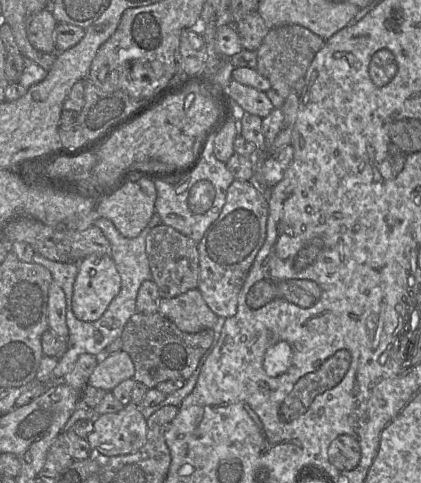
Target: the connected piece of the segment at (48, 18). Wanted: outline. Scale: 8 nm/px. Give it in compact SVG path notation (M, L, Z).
M48 8L31 17L27 25L27 36L36 50L44 53L56 51L55 28L57 23Z

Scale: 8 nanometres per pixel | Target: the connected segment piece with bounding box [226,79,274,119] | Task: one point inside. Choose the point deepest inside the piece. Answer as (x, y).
(249, 99)

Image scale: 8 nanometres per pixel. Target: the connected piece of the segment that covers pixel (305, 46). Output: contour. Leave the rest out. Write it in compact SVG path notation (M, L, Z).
M297 24L271 29L257 50L257 71L270 81L272 89L286 99L296 82L305 78L315 56L324 44L325 40L320 36Z

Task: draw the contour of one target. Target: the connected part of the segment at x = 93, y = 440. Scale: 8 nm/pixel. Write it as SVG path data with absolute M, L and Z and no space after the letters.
M129 403L119 412L97 416L94 419L93 430L87 436L87 441L95 456L105 459L138 451L145 444L146 438L147 419L141 412L141 406Z

